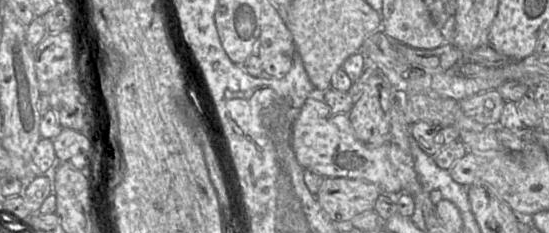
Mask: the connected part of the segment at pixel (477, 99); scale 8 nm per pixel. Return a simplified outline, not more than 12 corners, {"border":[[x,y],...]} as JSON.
{"border":[[496,89],[459,100],[466,116],[497,126],[506,103]]}

